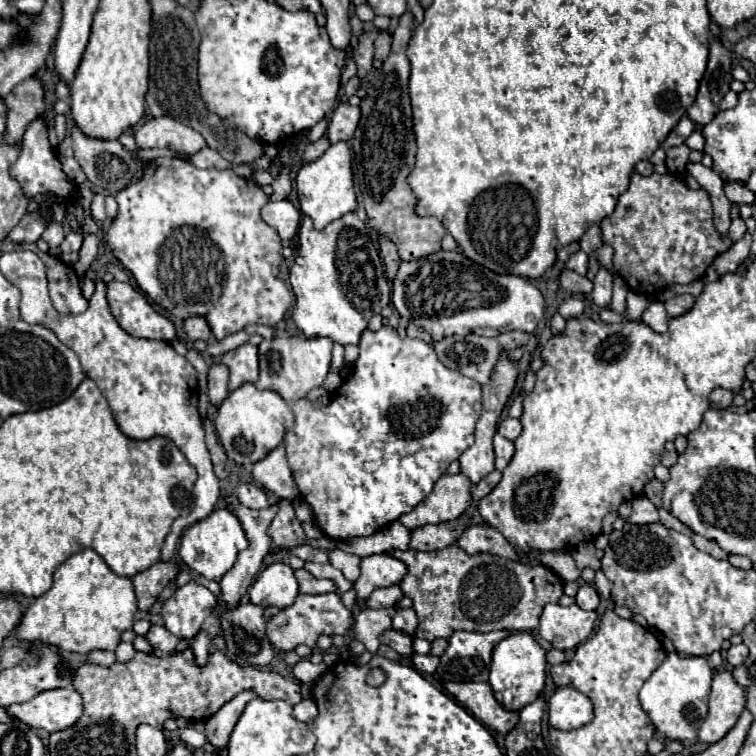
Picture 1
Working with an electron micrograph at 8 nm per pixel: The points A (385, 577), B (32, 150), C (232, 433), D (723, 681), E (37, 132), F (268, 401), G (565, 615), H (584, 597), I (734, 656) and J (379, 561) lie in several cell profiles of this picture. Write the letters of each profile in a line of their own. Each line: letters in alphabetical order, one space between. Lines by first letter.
A J
B E
C F
D
G
H
I

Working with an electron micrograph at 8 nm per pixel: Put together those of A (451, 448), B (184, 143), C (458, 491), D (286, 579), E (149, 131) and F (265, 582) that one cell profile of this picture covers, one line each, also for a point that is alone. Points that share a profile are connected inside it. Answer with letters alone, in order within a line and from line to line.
A
B E
C
D F

